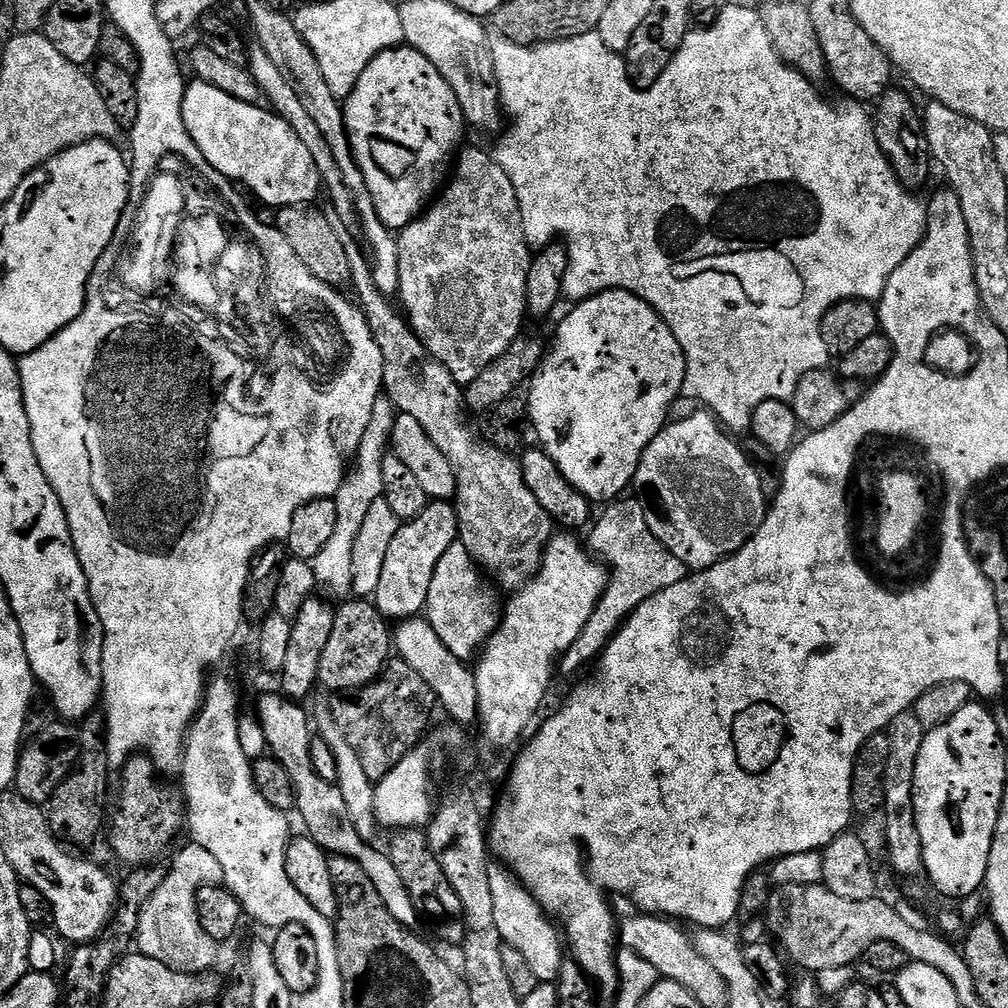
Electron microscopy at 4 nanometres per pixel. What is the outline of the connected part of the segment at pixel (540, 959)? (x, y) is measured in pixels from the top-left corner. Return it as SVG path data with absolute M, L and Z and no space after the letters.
M492 862L489 863L488 873L490 894L494 897L494 922L498 926L498 934L507 947L518 950L518 954L526 958L526 963L530 965L530 970L534 970L534 978L539 983L555 984L566 959L566 944L562 939L561 929L529 894L525 881L511 868L500 862Z

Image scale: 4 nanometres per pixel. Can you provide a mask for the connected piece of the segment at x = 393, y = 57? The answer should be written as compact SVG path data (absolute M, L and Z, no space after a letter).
M407 46L387 48L372 59L366 70L362 70L362 78L358 78L342 107L352 155L366 178L378 218L387 228L405 228L425 211L426 205L437 195L461 147L460 139L464 136L466 121L458 98L454 98L454 90L450 90L450 82L446 82L446 78L442 78L442 74L438 74L438 70L434 70L434 66L418 54L418 50Z

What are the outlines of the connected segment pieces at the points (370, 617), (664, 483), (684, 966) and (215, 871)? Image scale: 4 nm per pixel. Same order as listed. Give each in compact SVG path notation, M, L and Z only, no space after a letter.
M352 598L344 603L348 602L335 609L334 630L330 630L330 642L326 642L326 650L322 650L319 683L323 687L325 684L332 694L347 693L347 688L360 690L373 680L379 680L394 652L389 621L377 610L375 603L368 598Z
M697 410L690 418L672 420L665 424L663 430L654 438L654 442L650 442L650 446L646 446L646 450L642 454L642 462L638 462L638 470L636 471L636 479L634 481L634 496L637 500L640 500L645 508L646 522L649 523L649 528L654 534L654 538L662 546L666 546L666 549L670 550L671 554L680 558L690 570L709 568L714 566L719 560L724 560L727 556L734 555L762 526L764 517L768 515L770 507L769 501L766 499L760 485L760 480L756 477L756 472L753 470L752 465L749 464L748 459L744 456L739 443L735 439L732 441L715 422L717 423L707 411Z
M656 914L635 915L621 919L618 924L618 940L627 951L637 952L644 960L649 960L663 979L678 982L702 1006L713 999L725 999L727 988L721 975L698 953L695 943L672 925L675 923L671 919Z
M188 842L174 858L163 882L139 916L134 937L137 951L146 957L166 962L166 966L189 972L209 971L218 960L219 943L202 926L198 918L196 892L202 885L223 883L225 874L218 858L194 842Z

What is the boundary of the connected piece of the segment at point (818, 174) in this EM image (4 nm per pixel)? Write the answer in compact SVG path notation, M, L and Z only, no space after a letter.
M726 6L719 18L710 27L697 27L695 30L685 32L682 46L674 54L670 66L666 66L666 70L658 78L658 82L654 82L652 88L643 90L634 87L628 74L628 65L625 57L621 53L609 50L606 42L602 42L599 31L587 32L569 40L555 40L549 44L535 44L532 48L510 42L499 34L493 35L491 41L494 70L496 71L498 86L500 87L500 102L503 111L507 115L509 112L516 119L512 124L512 129L508 133L505 131L499 137L499 139L501 138L500 145L494 148L494 159L497 164L502 166L502 170L506 170L506 174L514 186L516 197L520 203L522 226L525 227L525 238L528 239L528 243L536 250L559 240L568 245L568 269L564 279L564 296L567 299L572 299L572 302L588 300L591 296L597 296L600 292L613 292L616 288L620 288L624 292L632 292L638 298L646 301L660 315L660 319L668 323L670 330L675 332L678 339L680 339L680 345L686 358L686 378L684 379L683 395L699 401L705 409L711 410L717 417L722 416L726 418L730 412L738 412L739 418L746 424L751 421L752 412L758 410L758 406L762 401L791 401L794 390L797 389L801 378L814 371L823 371L828 366L827 362L831 361L832 357L826 350L826 344L822 339L821 332L821 322L822 318L825 317L826 310L830 310L834 305L843 300L879 301L881 294L886 290L886 282L890 282L890 274L894 274L894 270L898 270L898 266L902 266L902 262L906 262L906 258L914 249L920 247L920 242L924 239L928 222L925 201L923 199L920 201L916 197L919 195L913 194L909 189L905 188L894 174L888 157L884 155L884 151L882 151L876 141L874 120L870 115L869 109L867 112L864 109L867 107L860 102L844 102L848 104L840 104L837 108L831 108L816 93L817 85L813 81L807 80L801 72L797 72L795 68L790 67L777 54L770 42L770 34L766 34L766 26L762 26L762 18L755 7L732 8L732 6Z

